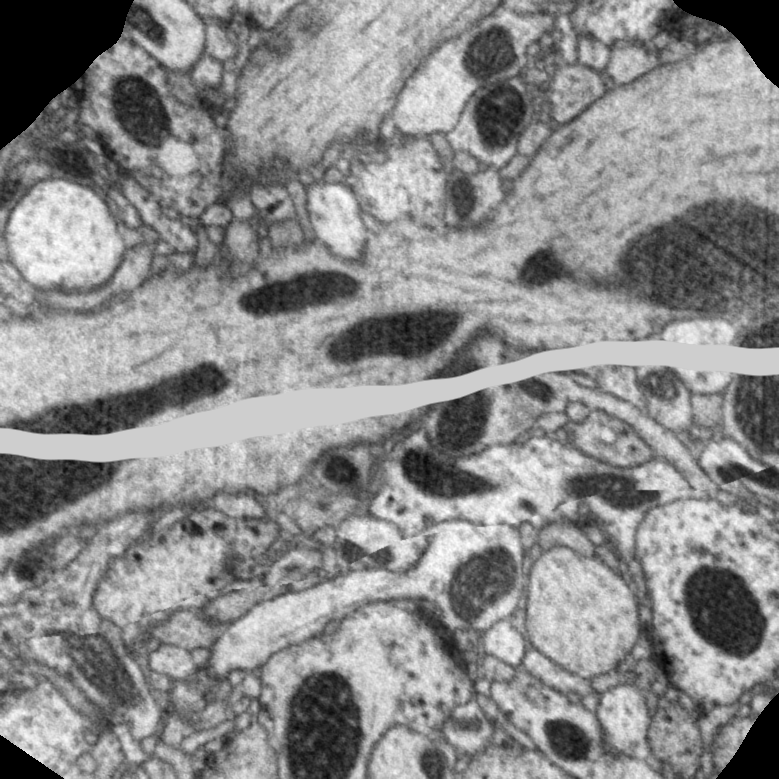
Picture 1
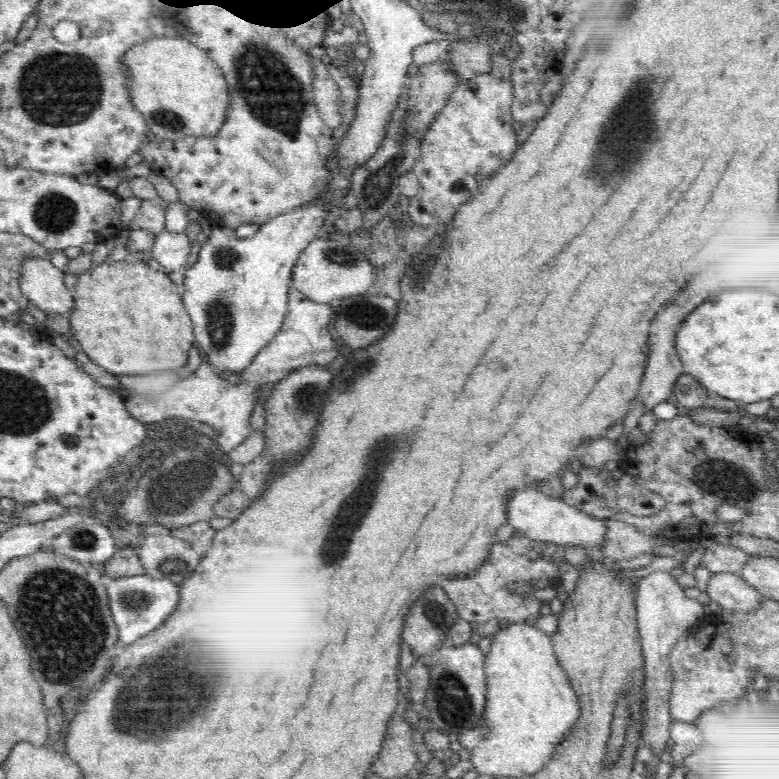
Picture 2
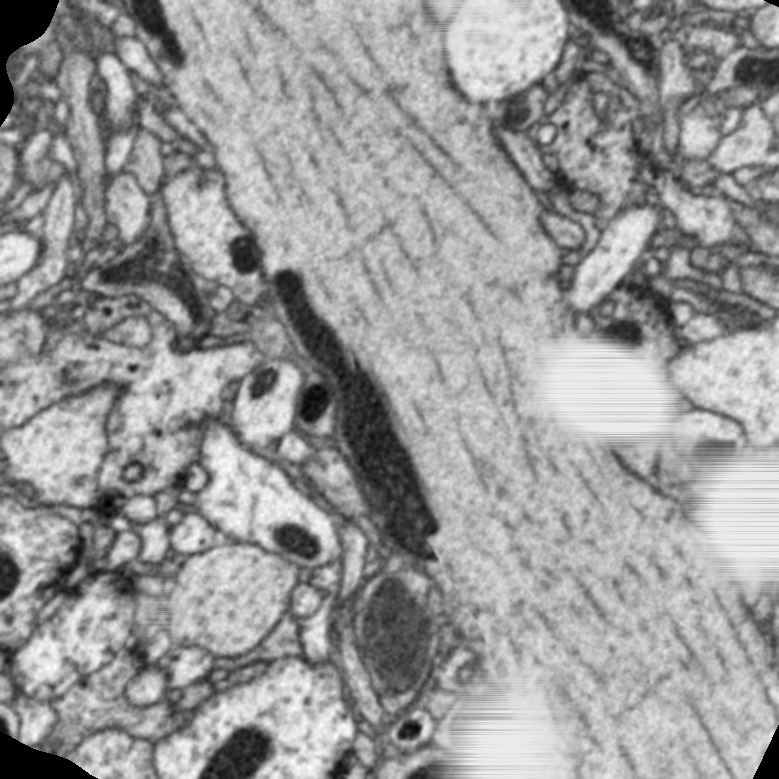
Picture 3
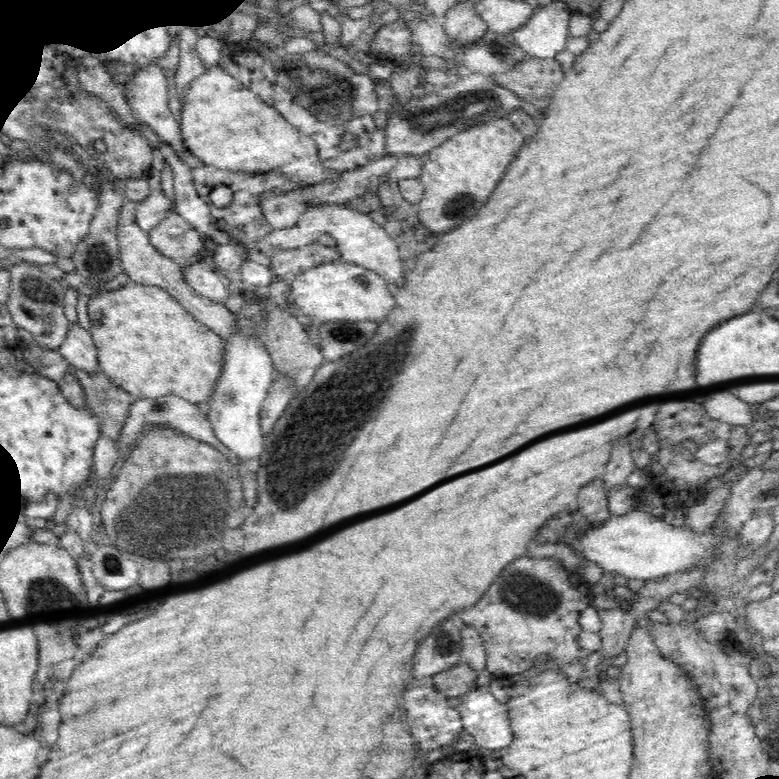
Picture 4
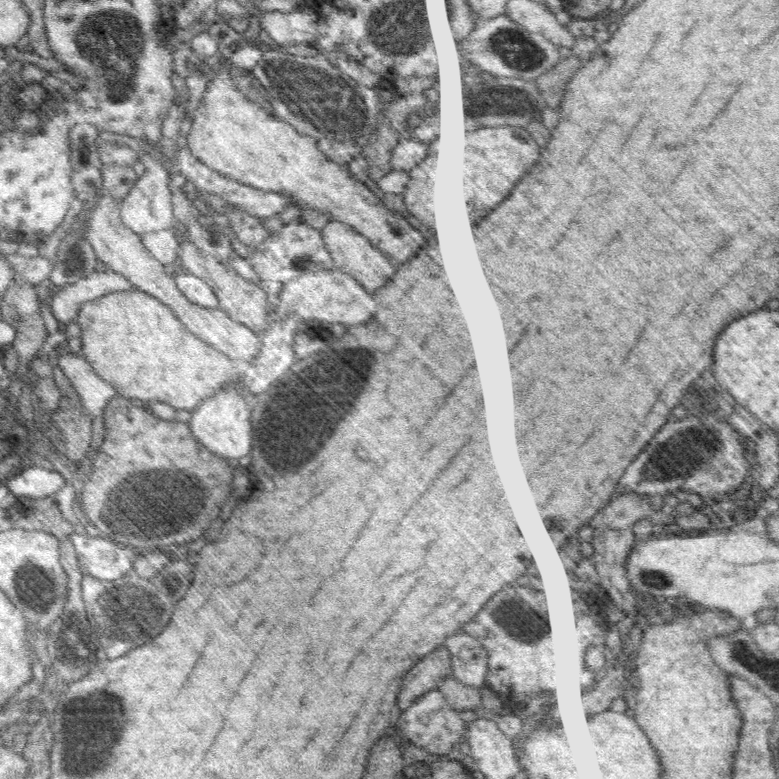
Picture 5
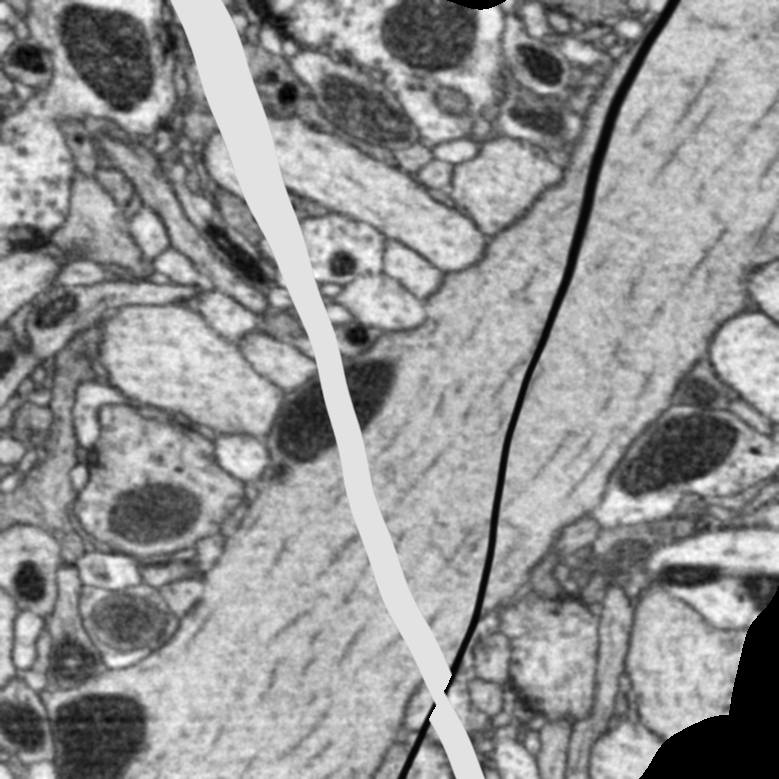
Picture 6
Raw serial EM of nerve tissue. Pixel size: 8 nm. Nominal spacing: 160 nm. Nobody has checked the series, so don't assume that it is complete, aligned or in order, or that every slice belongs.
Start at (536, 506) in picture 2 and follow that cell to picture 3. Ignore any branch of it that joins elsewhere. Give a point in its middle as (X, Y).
(632, 230)

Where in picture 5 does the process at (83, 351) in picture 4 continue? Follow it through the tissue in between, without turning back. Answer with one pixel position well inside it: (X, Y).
(95, 393)

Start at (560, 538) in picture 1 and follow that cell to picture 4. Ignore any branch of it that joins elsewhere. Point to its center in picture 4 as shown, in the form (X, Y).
(112, 403)

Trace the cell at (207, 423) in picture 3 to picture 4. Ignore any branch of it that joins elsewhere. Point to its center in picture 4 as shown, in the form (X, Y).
(246, 374)

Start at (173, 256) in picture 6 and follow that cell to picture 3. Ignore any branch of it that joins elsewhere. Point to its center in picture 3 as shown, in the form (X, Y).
(155, 541)

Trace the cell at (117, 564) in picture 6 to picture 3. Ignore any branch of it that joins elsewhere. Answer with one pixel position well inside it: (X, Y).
(418, 727)

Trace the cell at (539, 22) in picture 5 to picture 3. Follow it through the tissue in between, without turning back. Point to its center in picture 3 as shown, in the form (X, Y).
(50, 269)

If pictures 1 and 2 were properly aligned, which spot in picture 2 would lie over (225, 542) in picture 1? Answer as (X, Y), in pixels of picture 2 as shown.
(442, 191)

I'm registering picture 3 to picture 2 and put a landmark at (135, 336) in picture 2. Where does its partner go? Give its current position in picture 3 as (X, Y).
(236, 608)

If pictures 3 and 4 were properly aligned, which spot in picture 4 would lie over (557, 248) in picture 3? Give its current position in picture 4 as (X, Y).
(576, 476)

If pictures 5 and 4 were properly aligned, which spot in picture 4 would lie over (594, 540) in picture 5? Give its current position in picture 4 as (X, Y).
(579, 531)

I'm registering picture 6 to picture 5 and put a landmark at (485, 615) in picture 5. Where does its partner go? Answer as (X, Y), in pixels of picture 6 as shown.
(501, 604)

